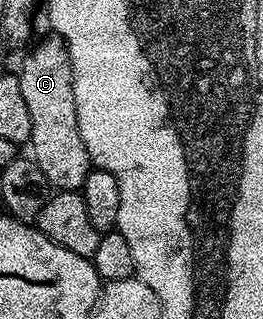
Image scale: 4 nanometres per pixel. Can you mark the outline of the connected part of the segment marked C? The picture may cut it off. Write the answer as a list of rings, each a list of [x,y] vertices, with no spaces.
[[[52,31],[49,34],[49,37],[42,38],[40,42],[37,40],[27,50],[29,53],[25,55],[20,69],[18,68],[18,76],[22,83],[22,96],[26,98],[26,107],[30,111],[30,135],[32,136],[30,156],[33,161],[38,163],[38,167],[42,167],[42,175],[46,175],[49,186],[53,190],[79,191],[86,183],[86,175],[94,166],[86,151],[86,143],[82,143],[82,135],[78,131],[78,111],[74,107],[70,51],[59,33]]]

